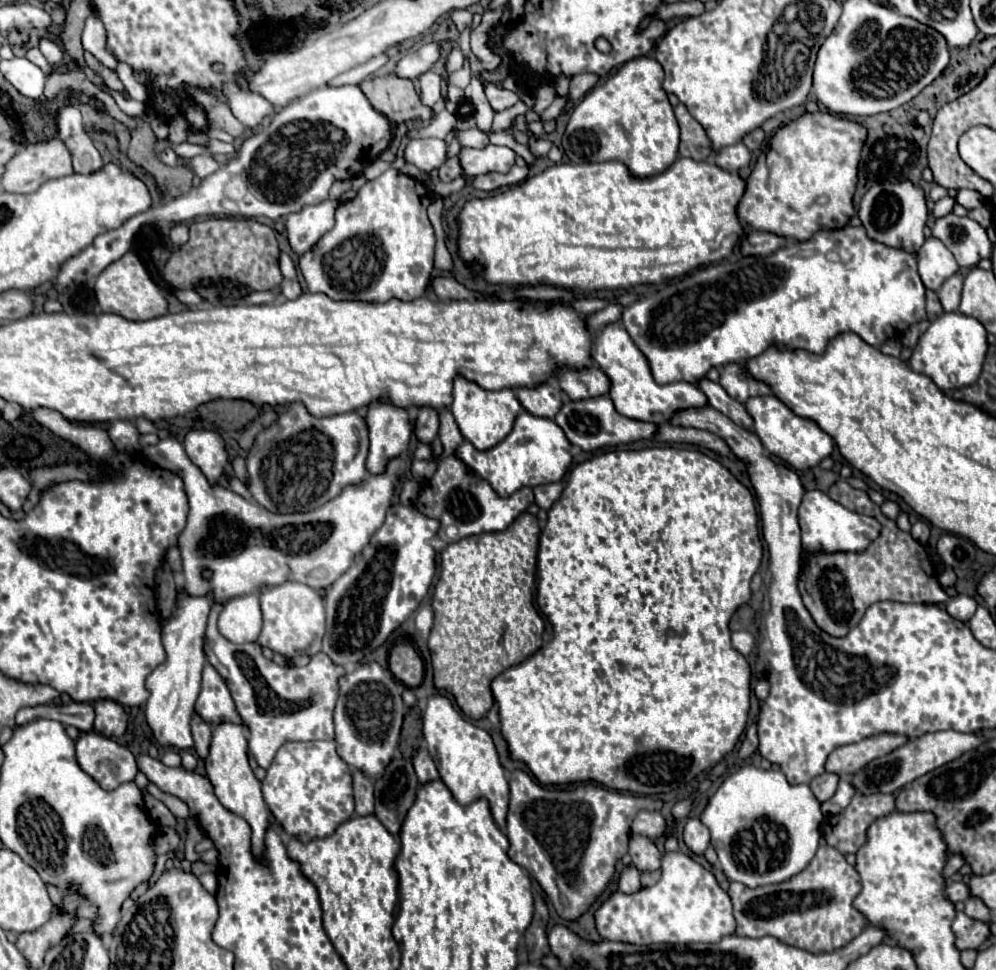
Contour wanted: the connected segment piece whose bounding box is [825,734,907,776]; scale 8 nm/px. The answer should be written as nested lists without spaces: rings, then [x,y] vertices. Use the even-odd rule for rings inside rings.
[[[879,734],[865,738],[861,742],[849,744],[849,746],[839,746],[837,750],[831,752],[827,758],[825,770],[833,772],[837,776],[849,776],[855,774],[857,770],[865,768],[873,758],[885,756],[893,752],[895,748],[903,746],[907,742],[905,736],[895,736],[895,734]]]

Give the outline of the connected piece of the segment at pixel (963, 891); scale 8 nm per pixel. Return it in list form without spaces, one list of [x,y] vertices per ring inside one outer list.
[[[949,882],[945,886],[945,898],[949,902],[961,902],[961,900],[967,900],[969,898],[969,890],[967,890],[967,884],[965,882]]]

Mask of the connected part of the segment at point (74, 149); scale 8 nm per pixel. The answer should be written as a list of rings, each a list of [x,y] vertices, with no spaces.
[[[65,106],[59,110],[57,116],[59,136],[67,142],[73,158],[73,172],[75,174],[93,174],[103,168],[103,160],[99,150],[95,148],[93,140],[83,128],[81,112],[75,106]]]

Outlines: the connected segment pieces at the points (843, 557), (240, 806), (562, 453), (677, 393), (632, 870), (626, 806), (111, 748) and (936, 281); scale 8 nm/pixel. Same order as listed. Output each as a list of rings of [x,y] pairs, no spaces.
[[[847,482],[833,484],[829,496],[841,502],[845,508],[873,516],[881,524],[881,534],[863,552],[813,552],[801,558],[799,574],[799,594],[805,608],[813,616],[815,624],[831,636],[845,636],[863,618],[865,610],[881,600],[893,602],[925,602],[925,604],[945,604],[949,596],[943,592],[937,574],[923,552],[923,546],[913,540],[909,532],[899,530],[899,526],[883,516],[881,508],[869,500],[861,490],[851,488]]]
[[[219,722],[213,726],[213,738],[211,738],[211,746],[209,746],[209,756],[205,758],[205,766],[207,766],[207,778],[211,780],[215,794],[219,798],[219,802],[243,816],[253,834],[251,834],[251,844],[253,844],[253,852],[257,856],[263,854],[263,840],[265,840],[265,830],[269,828],[269,812],[267,806],[263,802],[263,794],[261,794],[261,782],[255,778],[251,766],[249,766],[249,758],[247,758],[247,732],[245,726],[235,724],[235,722]]]
[[[523,410],[517,416],[511,434],[505,440],[501,440],[497,446],[481,452],[471,442],[463,440],[457,446],[455,456],[461,458],[461,462],[467,466],[467,470],[471,470],[477,478],[489,482],[491,488],[499,496],[509,498],[515,490],[519,490],[523,486],[533,488],[539,484],[559,482],[571,464],[569,448],[571,448],[569,440],[565,438],[563,430],[553,420],[539,418],[539,416],[533,416],[527,410]]]
[[[617,322],[607,324],[593,338],[591,358],[607,374],[607,378],[611,382],[609,398],[613,400],[617,412],[623,414],[623,416],[627,416],[627,418],[643,420],[643,422],[655,422],[655,424],[665,424],[675,410],[689,408],[689,406],[705,406],[707,404],[705,394],[701,394],[701,390],[695,384],[689,384],[689,382],[671,382],[671,384],[659,386],[653,380],[653,374],[649,370],[647,358],[633,344],[633,340],[629,338],[627,330],[621,328]]]
[[[631,864],[631,866],[625,866],[621,870],[621,878],[619,878],[619,890],[631,894],[631,892],[637,892],[641,888],[639,884],[639,870]]]
[[[513,770],[511,802],[507,814],[505,834],[509,838],[509,858],[523,866],[545,890],[559,916],[565,920],[577,920],[589,904],[605,890],[607,882],[615,874],[617,860],[627,852],[627,840],[631,822],[639,810],[659,810],[661,802],[647,796],[633,796],[627,792],[615,792],[597,784],[583,784],[569,792],[549,792],[537,780],[523,770]]]
[[[83,732],[75,752],[79,766],[105,790],[115,790],[121,782],[133,780],[137,774],[135,756],[114,739],[97,732]]]
[[[929,236],[921,246],[921,250],[917,252],[917,264],[919,264],[919,276],[925,288],[929,290],[939,290],[941,284],[959,270],[947,246],[933,236]]]

